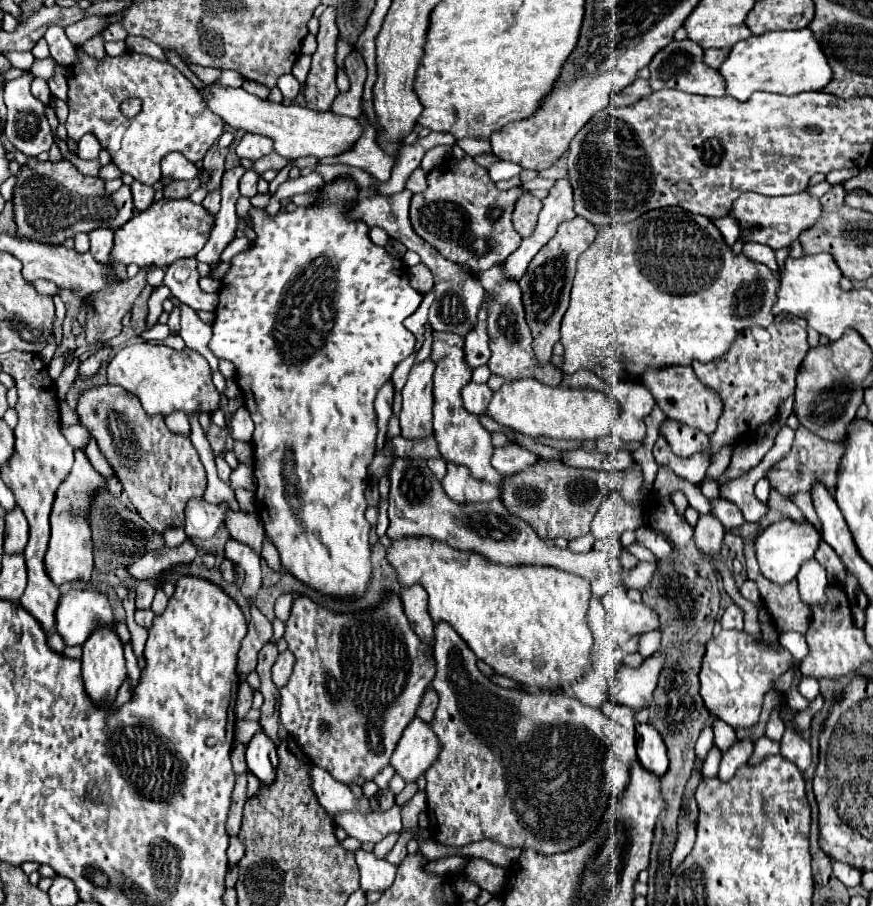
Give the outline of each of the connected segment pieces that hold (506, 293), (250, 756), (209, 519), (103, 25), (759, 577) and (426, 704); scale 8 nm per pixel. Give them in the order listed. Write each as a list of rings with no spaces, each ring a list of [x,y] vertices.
[[[505,263],[493,265],[493,269],[487,269],[485,273],[475,273],[475,279],[483,285],[483,289],[489,293],[489,289],[497,289],[497,301],[489,305],[489,317],[487,317],[487,331],[489,331],[489,347],[491,347],[491,359],[487,367],[491,373],[501,375],[505,379],[521,379],[521,377],[533,377],[547,385],[559,385],[563,373],[553,367],[551,363],[537,367],[535,353],[531,347],[531,331],[525,323],[525,311],[521,301],[521,287],[519,283],[513,285],[513,281],[501,281],[501,269],[505,269]]]
[[[259,729],[247,745],[247,765],[259,781],[273,781],[273,773],[277,769],[277,745],[263,729]]]
[[[192,498],[185,508],[185,533],[189,537],[211,539],[219,525],[223,525],[225,515],[231,511],[229,503],[211,505],[204,499]]]
[[[89,15],[89,17],[77,21],[75,25],[69,25],[69,27],[65,29],[65,33],[67,33],[67,37],[71,39],[71,43],[83,45],[83,43],[89,41],[91,37],[103,33],[109,25],[111,25],[109,15]]]
[[[743,539],[745,547],[745,565],[747,565],[747,577],[757,583],[763,605],[767,613],[771,615],[775,629],[779,633],[783,631],[797,631],[797,633],[807,633],[811,625],[811,609],[805,605],[799,597],[797,591],[797,581],[789,581],[783,587],[765,579],[763,573],[759,571],[757,557],[755,557],[755,541],[753,539]]]
[[[431,687],[431,689],[423,695],[423,701],[421,701],[419,709],[417,709],[417,717],[421,717],[423,721],[431,721],[435,709],[437,709],[437,691]]]

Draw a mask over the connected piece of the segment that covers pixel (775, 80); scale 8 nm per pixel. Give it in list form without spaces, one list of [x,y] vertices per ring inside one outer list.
[[[807,27],[797,31],[769,31],[737,43],[719,71],[727,81],[727,95],[739,101],[747,101],[755,91],[781,95],[821,91],[833,79],[829,59],[825,57],[817,37],[813,37]]]

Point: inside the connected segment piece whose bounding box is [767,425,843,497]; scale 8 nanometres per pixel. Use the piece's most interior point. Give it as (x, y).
(811, 458)

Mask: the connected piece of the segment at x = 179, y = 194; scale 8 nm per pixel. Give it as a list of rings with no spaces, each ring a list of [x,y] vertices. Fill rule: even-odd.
[[[201,175],[189,181],[171,181],[169,185],[163,187],[163,197],[165,199],[187,199],[197,187],[201,187]]]

